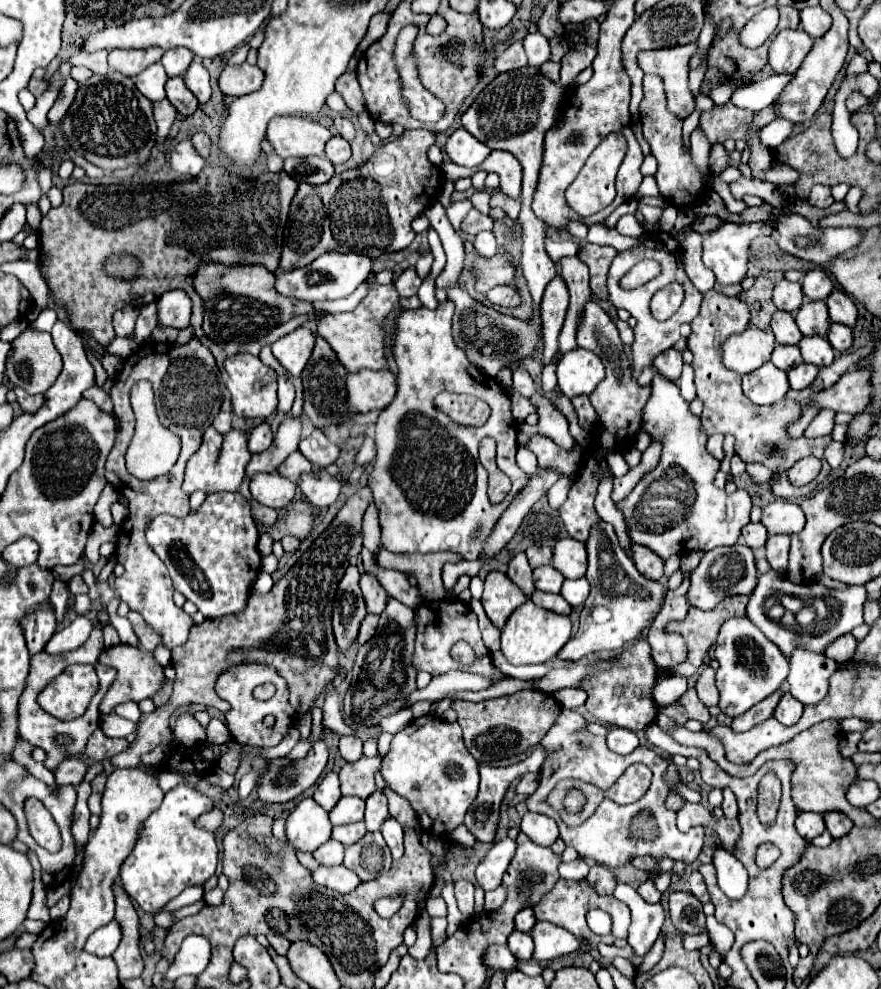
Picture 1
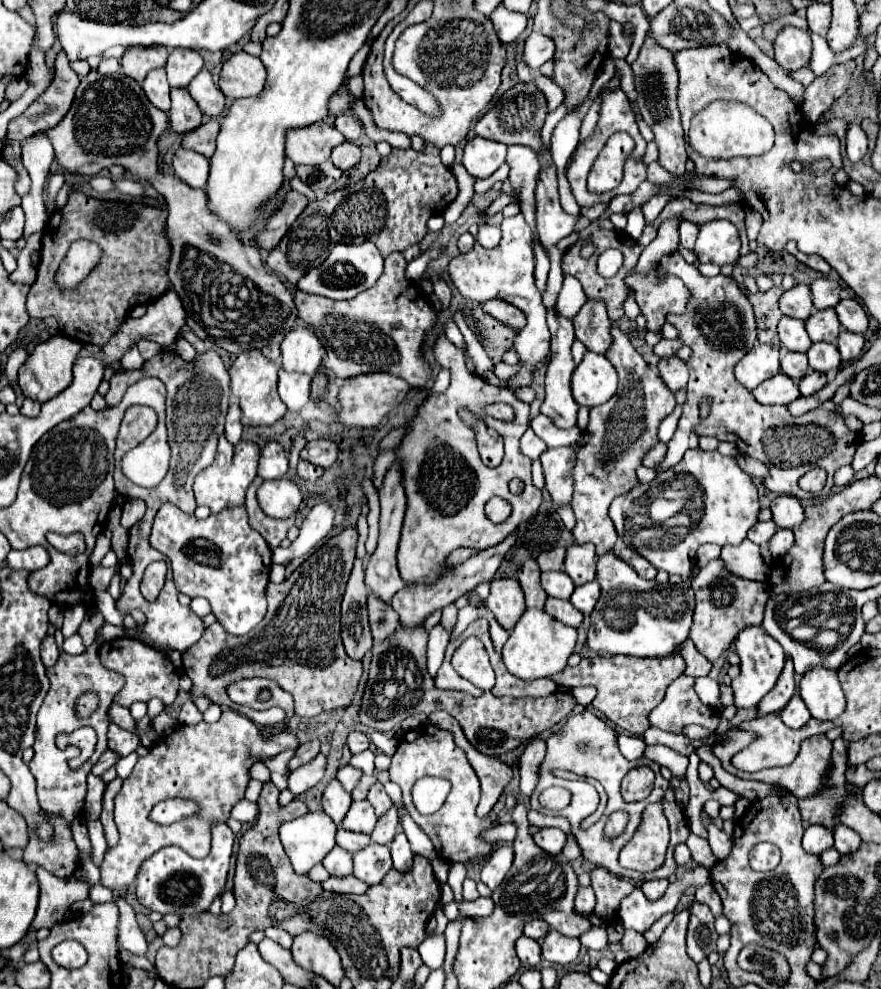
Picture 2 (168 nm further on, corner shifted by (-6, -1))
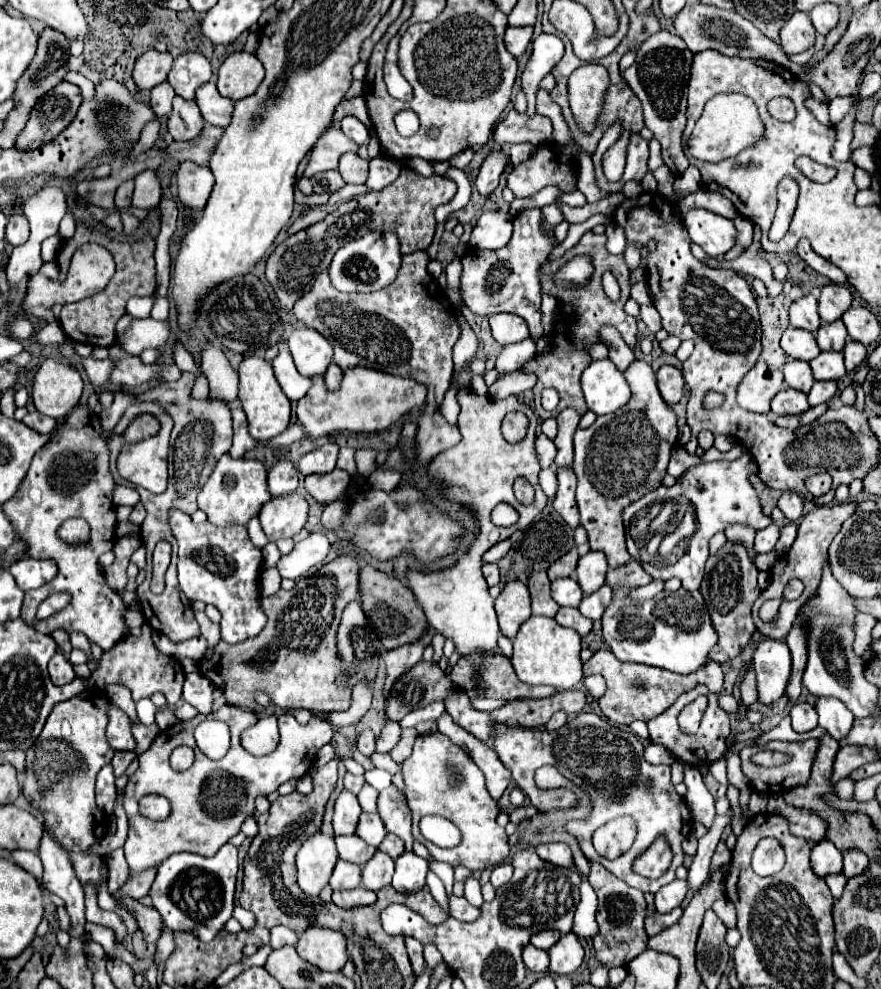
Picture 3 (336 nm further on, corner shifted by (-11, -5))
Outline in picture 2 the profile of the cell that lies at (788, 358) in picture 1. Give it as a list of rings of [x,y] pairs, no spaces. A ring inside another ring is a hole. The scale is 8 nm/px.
[[[788,351],[788,353],[782,357],[780,365],[782,365],[782,373],[788,375],[790,379],[794,379],[794,381],[800,381],[800,379],[802,379],[804,375],[808,375],[808,371],[810,371],[808,359],[806,359],[804,353],[792,353],[792,351]]]

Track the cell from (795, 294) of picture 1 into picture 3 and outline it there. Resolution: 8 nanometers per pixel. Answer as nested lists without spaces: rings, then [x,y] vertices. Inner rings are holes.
[[[809,293],[805,297],[801,297],[799,301],[795,301],[789,307],[789,321],[793,327],[805,329],[805,331],[817,331],[821,325],[821,317],[817,313],[817,299]]]

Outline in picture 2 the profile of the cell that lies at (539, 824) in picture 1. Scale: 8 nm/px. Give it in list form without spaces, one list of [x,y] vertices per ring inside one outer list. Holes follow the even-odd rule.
[[[544,827],[534,835],[534,843],[550,855],[558,855],[566,843],[566,835],[560,829]]]

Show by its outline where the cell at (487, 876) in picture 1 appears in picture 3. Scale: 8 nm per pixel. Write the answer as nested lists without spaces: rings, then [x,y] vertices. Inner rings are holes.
[[[501,863],[497,865],[493,871],[491,871],[491,885],[493,887],[499,887],[499,885],[505,885],[513,875],[513,865],[511,863]]]

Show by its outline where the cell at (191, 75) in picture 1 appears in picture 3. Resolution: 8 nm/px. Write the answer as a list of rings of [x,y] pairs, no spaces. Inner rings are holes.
[[[215,81],[201,85],[195,93],[195,101],[197,101],[201,115],[207,123],[217,125],[217,127],[227,127],[231,123],[233,101],[219,95]]]

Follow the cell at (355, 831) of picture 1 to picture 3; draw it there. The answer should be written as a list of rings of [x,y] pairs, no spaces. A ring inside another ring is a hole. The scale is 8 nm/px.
[[[339,835],[339,837],[335,837],[335,843],[337,843],[339,857],[349,863],[357,863],[357,865],[365,865],[377,851],[375,847],[367,845],[357,835]]]

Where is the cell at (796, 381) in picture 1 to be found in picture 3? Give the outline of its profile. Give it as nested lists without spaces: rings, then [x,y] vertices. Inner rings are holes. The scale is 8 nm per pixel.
[[[815,381],[815,385],[811,387],[811,391],[807,393],[809,397],[809,405],[815,407],[819,403],[829,401],[837,391],[837,383],[835,381]]]

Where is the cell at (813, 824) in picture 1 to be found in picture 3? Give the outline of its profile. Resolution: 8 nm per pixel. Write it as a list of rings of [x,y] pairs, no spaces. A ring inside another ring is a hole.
[[[819,841],[819,845],[811,849],[811,869],[819,877],[825,877],[829,873],[839,873],[843,869],[841,861],[843,855],[839,853],[839,849],[835,849],[835,845],[831,845],[831,841]]]

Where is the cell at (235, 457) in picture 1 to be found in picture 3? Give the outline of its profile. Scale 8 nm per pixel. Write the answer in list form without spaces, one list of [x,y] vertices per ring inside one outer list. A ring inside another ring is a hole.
[[[225,453],[215,471],[211,473],[209,481],[199,493],[199,509],[207,513],[209,521],[213,525],[225,527],[225,525],[247,525],[253,515],[259,513],[261,505],[271,499],[271,493],[267,489],[267,469],[259,459],[233,459],[229,453]]]

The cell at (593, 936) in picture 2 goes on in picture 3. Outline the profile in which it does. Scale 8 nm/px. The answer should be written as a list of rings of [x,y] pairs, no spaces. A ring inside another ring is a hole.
[[[589,881],[581,883],[581,903],[575,913],[575,923],[573,923],[573,933],[577,937],[593,939],[599,935],[599,927],[595,921],[595,911],[597,911],[597,895],[595,889],[589,885]]]

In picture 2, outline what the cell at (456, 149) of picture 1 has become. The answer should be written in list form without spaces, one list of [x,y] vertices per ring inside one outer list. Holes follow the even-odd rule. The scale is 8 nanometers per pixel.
[[[474,137],[464,149],[464,167],[474,179],[490,177],[506,161],[506,145]]]

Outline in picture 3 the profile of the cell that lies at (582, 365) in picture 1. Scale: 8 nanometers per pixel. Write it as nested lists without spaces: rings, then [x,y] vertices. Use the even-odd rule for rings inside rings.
[[[609,359],[593,361],[581,377],[587,409],[595,415],[605,415],[621,409],[629,397],[629,385],[619,369]]]

